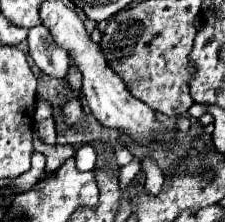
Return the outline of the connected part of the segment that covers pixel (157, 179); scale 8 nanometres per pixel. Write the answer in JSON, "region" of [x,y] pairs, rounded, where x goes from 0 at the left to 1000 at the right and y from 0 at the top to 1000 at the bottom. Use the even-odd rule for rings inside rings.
{"region":[[[644,707],[636,734],[627,734],[627,752],[636,752],[644,788],[653,788],[644,860],[653,860],[662,878],[698,878],[698,869],[716,860],[716,842],[724,842],[724,815],[733,815],[716,761],[698,752],[698,734],[689,734],[671,707]]]}

